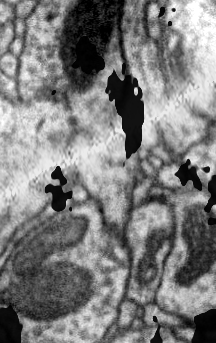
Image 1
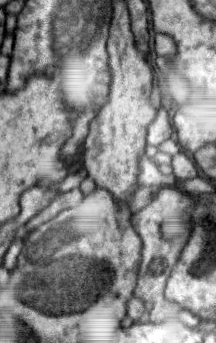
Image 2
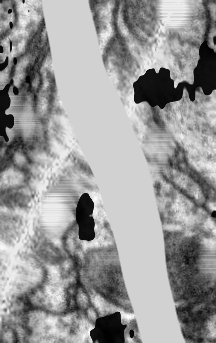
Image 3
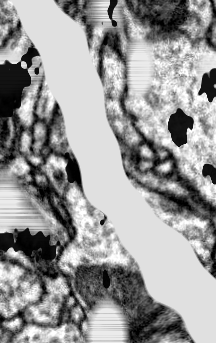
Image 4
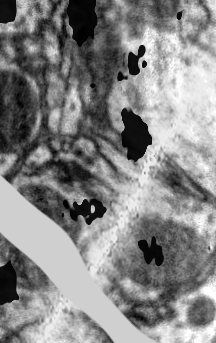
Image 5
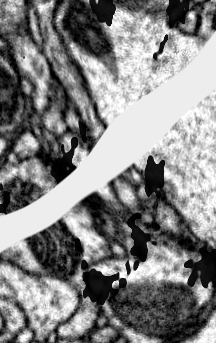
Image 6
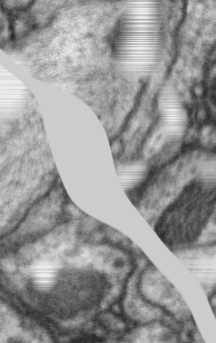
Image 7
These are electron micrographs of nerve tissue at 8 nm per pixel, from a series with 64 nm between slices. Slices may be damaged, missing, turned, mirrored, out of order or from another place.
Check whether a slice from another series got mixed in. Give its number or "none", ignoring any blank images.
none

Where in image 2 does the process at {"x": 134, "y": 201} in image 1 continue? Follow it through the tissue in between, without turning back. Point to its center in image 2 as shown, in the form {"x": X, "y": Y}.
{"x": 142, "y": 197}

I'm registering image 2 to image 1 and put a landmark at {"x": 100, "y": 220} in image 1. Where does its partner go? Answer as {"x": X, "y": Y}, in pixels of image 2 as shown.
{"x": 111, "y": 215}

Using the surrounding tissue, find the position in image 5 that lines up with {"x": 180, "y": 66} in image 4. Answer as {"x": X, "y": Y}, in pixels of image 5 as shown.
{"x": 170, "y": 76}

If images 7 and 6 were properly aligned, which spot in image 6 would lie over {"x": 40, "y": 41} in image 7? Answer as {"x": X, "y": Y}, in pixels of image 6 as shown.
{"x": 174, "y": 34}

